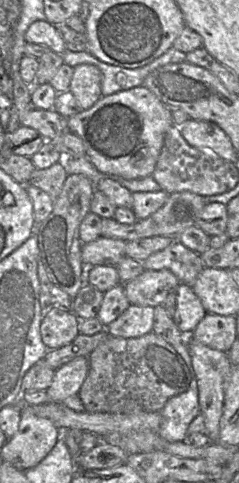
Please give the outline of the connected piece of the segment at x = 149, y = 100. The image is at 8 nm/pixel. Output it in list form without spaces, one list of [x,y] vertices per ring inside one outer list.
[[[143,85],[102,96],[89,109],[67,118],[67,123],[69,130],[82,139],[86,157],[99,172],[104,176],[120,176],[125,179],[152,176],[165,135],[175,125],[172,109]]]

